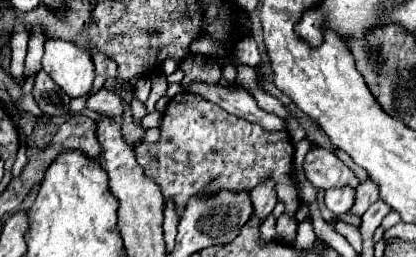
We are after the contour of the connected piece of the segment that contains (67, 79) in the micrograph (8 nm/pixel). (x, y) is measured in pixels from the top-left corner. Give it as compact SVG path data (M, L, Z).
M47 40L43 70L61 86L71 98L79 98L91 92L95 80L95 66L87 50L65 42Z

